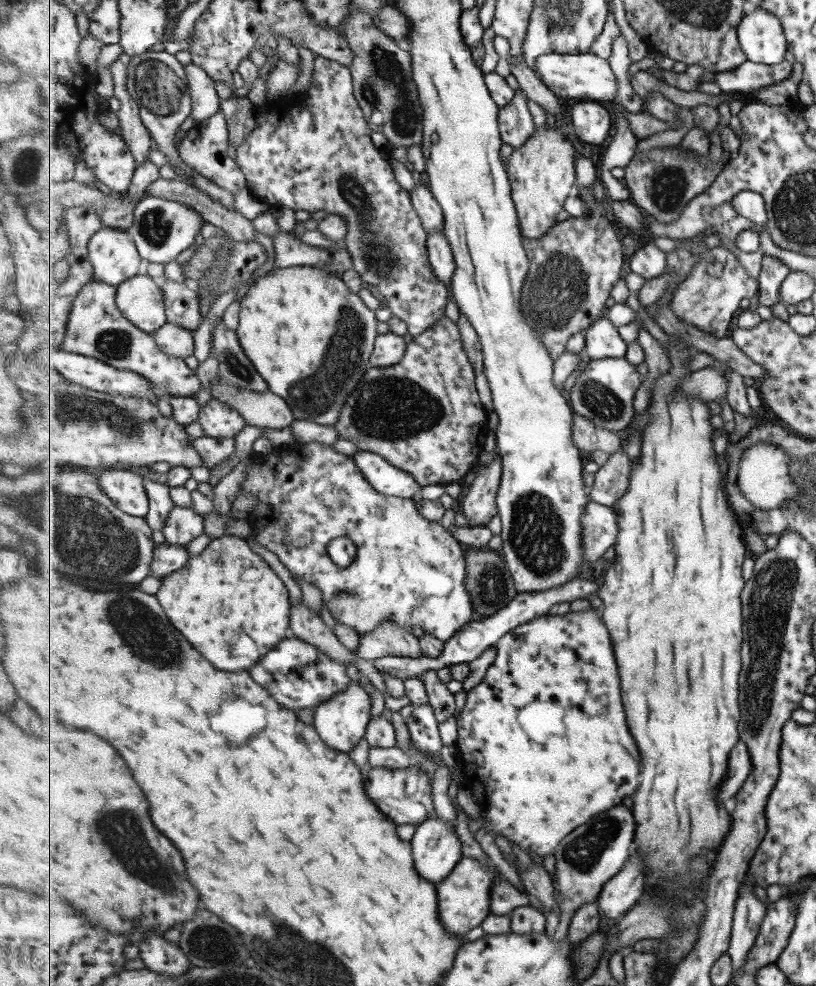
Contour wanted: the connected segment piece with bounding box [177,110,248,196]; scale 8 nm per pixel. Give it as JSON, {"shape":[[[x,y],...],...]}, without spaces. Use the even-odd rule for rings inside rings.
{"shape":[[[217,111],[211,119],[205,121],[198,127],[191,127],[183,138],[177,143],[180,157],[197,172],[200,172],[204,177],[215,181],[216,185],[223,187],[225,190],[233,193],[236,196],[241,188],[247,186],[248,182],[246,174],[238,165],[238,162],[229,156],[230,132],[228,129],[225,114],[222,111]]]}

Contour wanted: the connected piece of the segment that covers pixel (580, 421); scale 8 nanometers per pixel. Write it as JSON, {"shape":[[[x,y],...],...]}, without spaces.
{"shape":[[[576,414],[574,418],[573,433],[575,444],[577,444],[579,450],[586,453],[601,450],[601,452],[607,452],[611,456],[621,451],[621,437],[619,433],[597,428],[595,423],[580,414]]]}

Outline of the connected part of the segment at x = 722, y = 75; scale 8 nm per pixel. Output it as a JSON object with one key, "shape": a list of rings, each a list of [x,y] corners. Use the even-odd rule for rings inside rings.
{"shape":[[[747,60],[733,70],[715,73],[713,82],[721,91],[745,91],[754,95],[754,92],[779,84],[791,75],[793,63],[787,60],[779,64],[761,64]]]}

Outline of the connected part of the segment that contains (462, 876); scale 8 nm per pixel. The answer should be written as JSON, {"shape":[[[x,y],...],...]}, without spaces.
{"shape":[[[463,857],[454,872],[449,878],[437,883],[439,916],[443,926],[459,938],[463,938],[469,930],[481,926],[481,924],[491,915],[491,896],[489,890],[497,883],[494,879],[497,874],[496,867],[489,867],[485,862],[475,858]]]}

